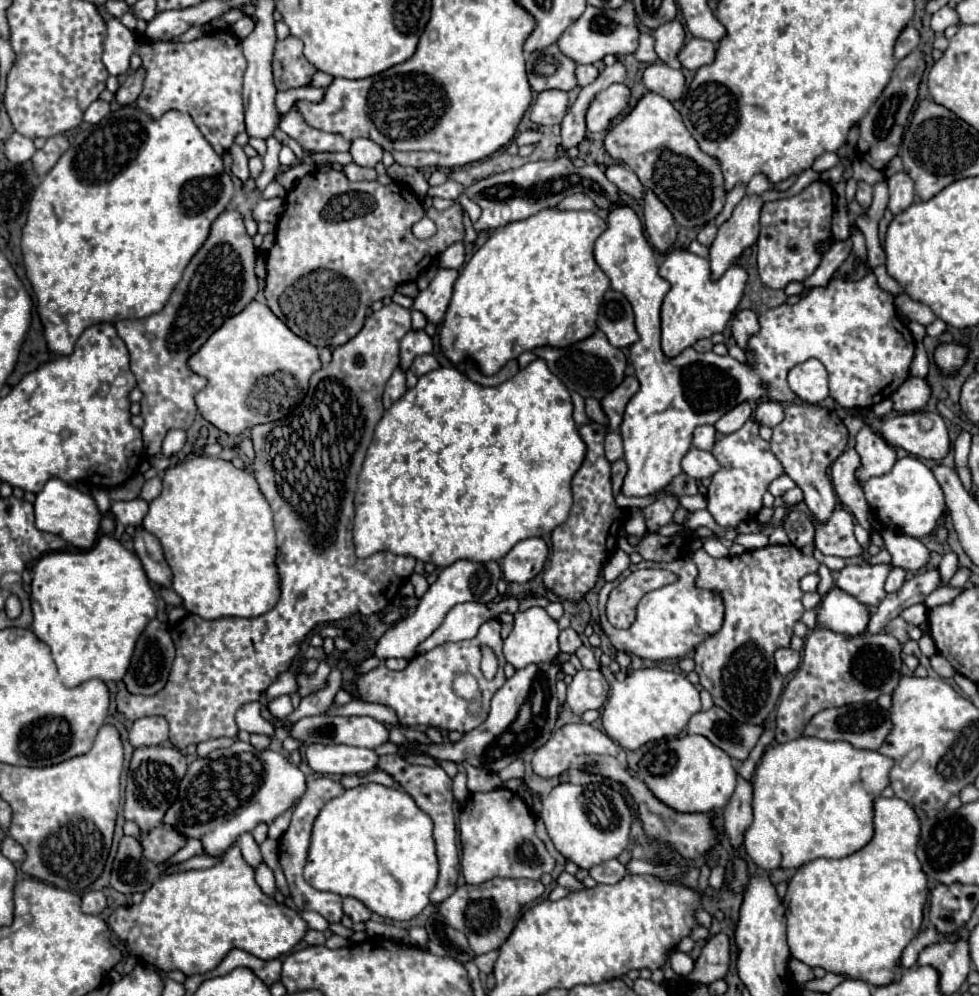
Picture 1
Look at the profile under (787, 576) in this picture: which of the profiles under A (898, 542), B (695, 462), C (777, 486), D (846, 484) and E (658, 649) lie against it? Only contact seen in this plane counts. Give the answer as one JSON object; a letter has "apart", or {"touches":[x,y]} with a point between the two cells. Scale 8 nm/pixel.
{"A":"apart","B":"apart","C":"apart","D":"apart","E":{"touches":[710,589]}}

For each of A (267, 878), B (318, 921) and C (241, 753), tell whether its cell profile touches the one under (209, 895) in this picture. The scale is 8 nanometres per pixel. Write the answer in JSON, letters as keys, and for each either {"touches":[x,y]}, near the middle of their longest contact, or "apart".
{"A":{"touches":[260,886]},"B":{"touches":[304,919]},"C":{"touches":[229,848]}}

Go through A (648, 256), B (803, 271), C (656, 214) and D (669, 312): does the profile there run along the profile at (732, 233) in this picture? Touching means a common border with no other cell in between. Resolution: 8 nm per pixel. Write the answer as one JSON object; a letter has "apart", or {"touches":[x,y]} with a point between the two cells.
{"A":"apart","B":{"touches":[760,224]},"C":"apart","D":{"touches":[723,273]}}

